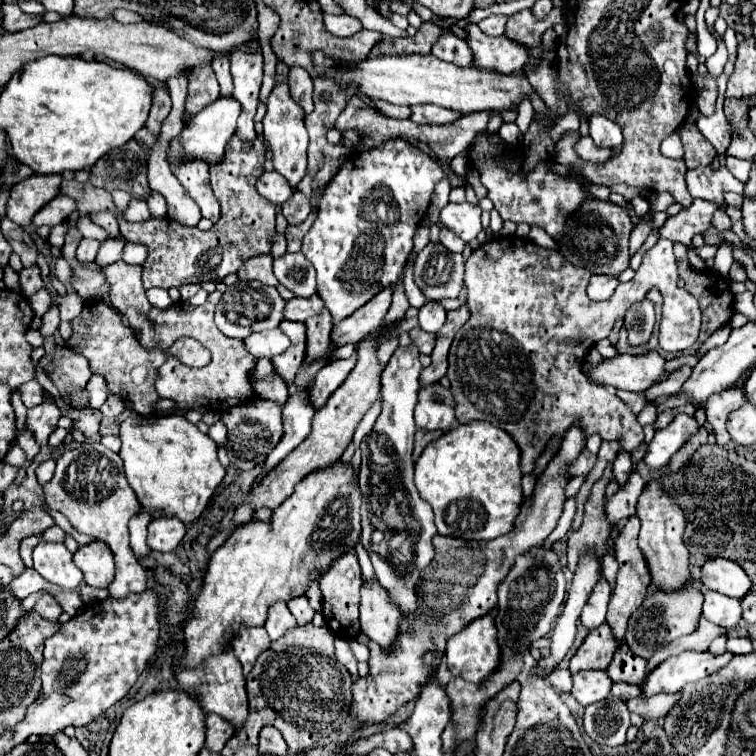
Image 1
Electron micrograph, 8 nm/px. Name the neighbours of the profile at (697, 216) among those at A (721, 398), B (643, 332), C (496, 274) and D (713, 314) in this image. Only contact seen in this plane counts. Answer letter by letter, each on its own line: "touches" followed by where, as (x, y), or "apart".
A: apart
B: apart
C: touches (667, 238)
D: touches (683, 243)

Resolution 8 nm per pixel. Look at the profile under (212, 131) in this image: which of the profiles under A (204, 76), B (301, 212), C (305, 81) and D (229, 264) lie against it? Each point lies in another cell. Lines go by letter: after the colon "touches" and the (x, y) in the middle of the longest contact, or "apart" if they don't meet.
A: touches (204, 107)
B: apart
C: apart
D: touches (224, 153)

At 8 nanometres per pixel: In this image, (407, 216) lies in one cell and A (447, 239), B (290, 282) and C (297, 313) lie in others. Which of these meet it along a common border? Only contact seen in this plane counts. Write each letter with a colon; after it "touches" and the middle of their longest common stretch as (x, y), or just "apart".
A: apart
B: touches (313, 267)
C: touches (321, 299)

